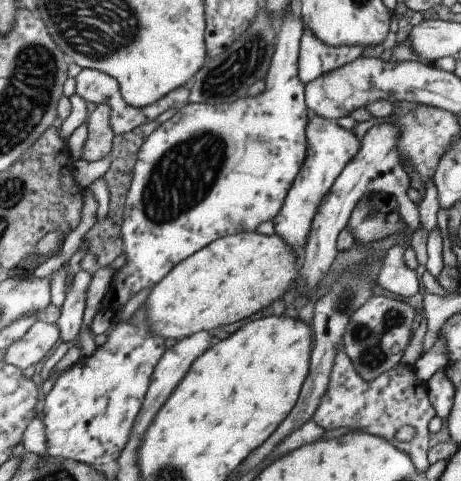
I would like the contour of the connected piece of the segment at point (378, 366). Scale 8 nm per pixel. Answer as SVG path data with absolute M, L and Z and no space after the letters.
M372 296L351 313L343 331L343 352L349 357L357 376L364 381L375 380L401 360L403 350L412 336L413 318L415 311L409 304L387 296Z

